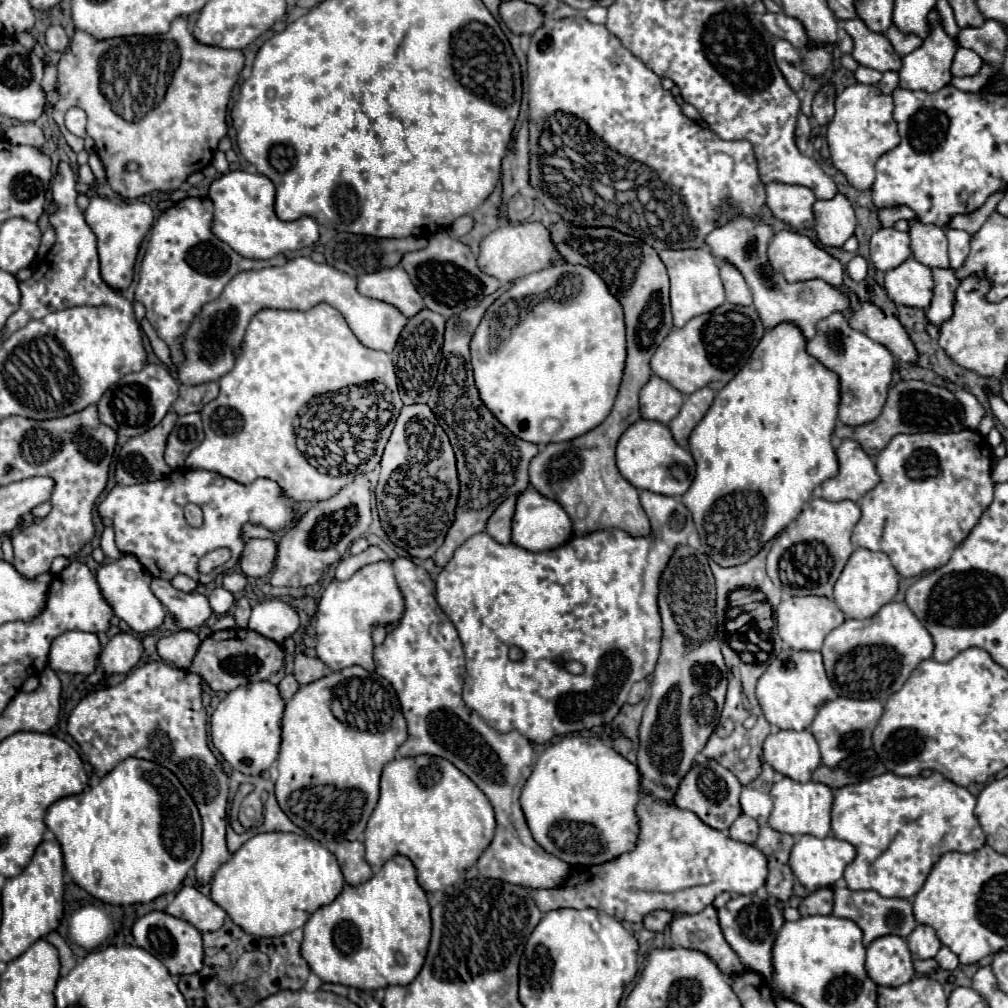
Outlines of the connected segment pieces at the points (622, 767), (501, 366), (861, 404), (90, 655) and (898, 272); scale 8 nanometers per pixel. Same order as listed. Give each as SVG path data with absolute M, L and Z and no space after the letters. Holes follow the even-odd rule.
M565 736L559 742L547 746L533 766L521 792L521 808L537 844L541 844L553 856L559 856L571 866L595 866L615 860L617 856L631 852L639 838L639 816L635 812L641 790L641 774L637 764L623 758L603 740L591 736Z
M557 262L549 268L543 268L539 272L533 272L525 278L519 278L507 292L503 292L485 312L481 324L475 330L475 336L471 340L471 364L473 364L473 372L475 372L475 384L479 388L481 400L483 404L499 418L499 422L503 426L507 426L515 436L519 436L521 440L527 442L535 442L535 444L551 444L551 442L567 442L573 440L577 436L583 436L585 432L593 430L595 426L599 426L607 414L613 408L615 396L619 392L619 384L621 384L621 376L623 376L623 368L625 368L625 320L623 320L623 308L619 304L619 300L615 300L615 296L611 296L611 290L607 288L607 284L603 284L601 276L597 272L591 272L591 268L581 266L581 264L567 264L567 262ZM545 418L557 418L559 426L553 434L543 434L541 432L541 422Z
M831 314L817 324L815 338L807 340L807 352L815 356L821 364L833 370L841 380L841 404L839 404L839 420L847 426L859 426L875 420L883 410L887 400L889 384L893 378L895 358L889 354L885 346L873 342L869 336L849 328L847 318L843 314Z
M65 632L57 636L49 652L49 668L91 676L99 666L101 644L93 632Z
M907 258L885 274L885 290L895 304L927 310L933 296L931 268L919 264L915 258Z

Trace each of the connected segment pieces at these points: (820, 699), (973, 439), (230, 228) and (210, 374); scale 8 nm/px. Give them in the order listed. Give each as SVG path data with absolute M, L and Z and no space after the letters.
M785 650L779 656L775 656L769 664L769 668L763 672L763 676L757 682L757 700L763 710L763 716L769 724L783 728L783 730L805 730L815 720L819 708L835 700L837 692L833 690L819 652L795 652Z
M975 430L953 434L899 434L877 456L877 474L881 482L857 502L863 514L853 530L851 542L859 548L885 552L903 578L921 576L927 570L947 564L955 548L969 536L971 528L975 528L981 514L993 502L995 482L991 478L991 448Z
M231 170L209 184L207 198L211 198L215 208L211 230L215 232L215 236L219 236L219 240L227 242L243 258L255 258L255 260L273 258L287 250L313 246L319 238L317 222L309 216L293 222L283 222L275 216L273 212L275 186L263 174Z
M293 258L283 266L263 268L263 270L249 270L239 272L223 290L223 294L205 304L201 314L191 322L187 336L185 336L185 362L179 368L179 380L187 386L213 382L225 376L233 364L235 356L233 350L241 344L247 324L251 318L265 308L281 308L281 310L311 310L315 304L331 304L337 308L357 340L371 348L391 354L401 330L407 324L407 318L391 304L385 304L375 298L361 296L357 292L357 280L331 268L329 264L317 264L311 258Z

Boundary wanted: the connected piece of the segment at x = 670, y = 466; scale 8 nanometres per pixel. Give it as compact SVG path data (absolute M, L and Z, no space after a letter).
M637 420L631 424L617 444L617 468L625 480L639 490L663 496L683 496L695 478L695 460L691 452L675 444L669 428L653 420Z

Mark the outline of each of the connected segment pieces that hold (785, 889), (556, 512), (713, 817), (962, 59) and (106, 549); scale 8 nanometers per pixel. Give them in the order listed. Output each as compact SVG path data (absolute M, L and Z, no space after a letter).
M759 818L759 838L755 846L769 860L769 876L765 882L765 890L769 896L781 902L787 902L793 898L793 884L797 882L789 866L789 854L793 844L795 844L793 836L773 830L767 818Z
M527 488L517 498L517 510L513 516L513 544L531 552L543 552L565 544L571 536L573 536L571 520L555 500L547 500L545 496L539 496L535 488Z
M707 758L703 764L695 762L691 766L691 770L687 772L687 776L683 776L673 802L675 802L675 806L691 810L693 814L697 814L711 828L727 830L741 812L739 794L741 794L741 784L735 778L735 774L731 770L723 768L719 762Z
M959 48L957 54L955 54L951 72L953 72L953 76L957 76L957 74L975 74L981 64L983 64L983 60L973 50Z
M111 526L103 528L103 534L101 534L101 550L103 550L103 554L107 558L113 558L113 560L117 560L121 556L121 552L117 550L115 540L113 540L113 528Z

